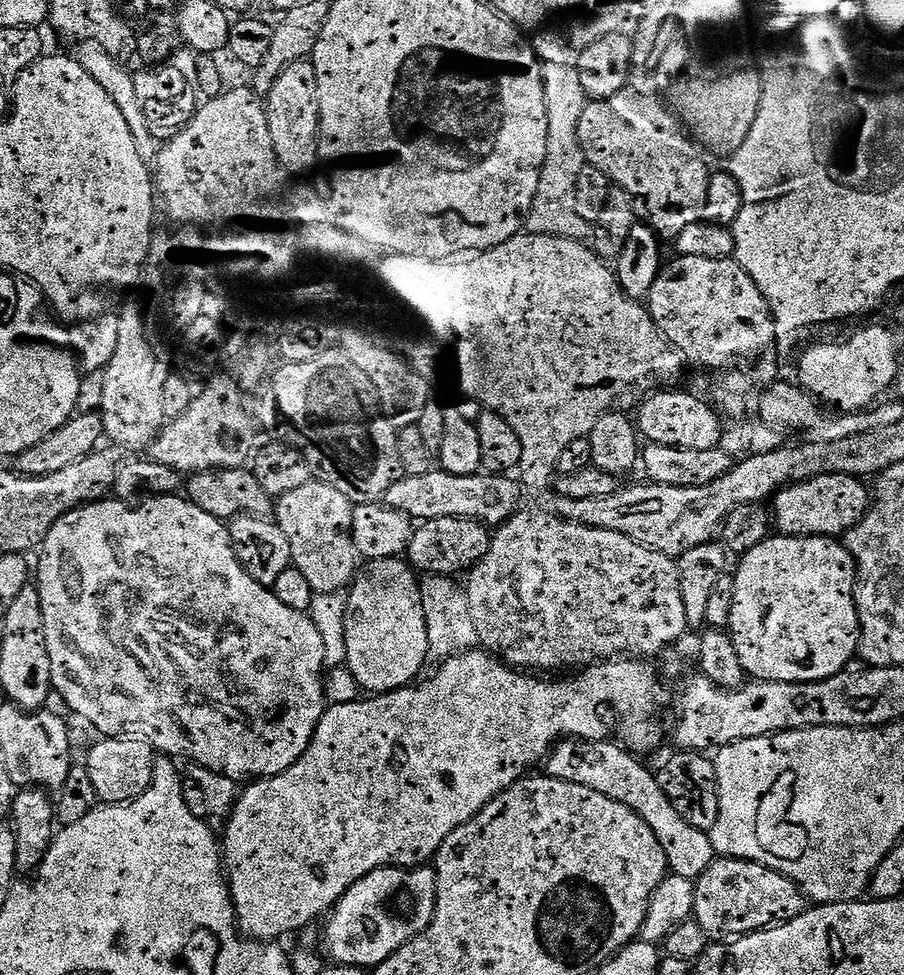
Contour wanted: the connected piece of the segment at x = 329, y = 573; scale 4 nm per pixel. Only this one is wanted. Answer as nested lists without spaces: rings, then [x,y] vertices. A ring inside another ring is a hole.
[[[315,478],[290,494],[282,494],[275,501],[274,519],[290,542],[293,565],[302,570],[313,593],[343,593],[357,579],[358,553],[352,537],[353,507],[352,500],[346,498],[346,494]]]

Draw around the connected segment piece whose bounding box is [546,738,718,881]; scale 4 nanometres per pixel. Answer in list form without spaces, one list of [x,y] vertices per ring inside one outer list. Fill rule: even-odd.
[[[565,738],[548,753],[546,761],[547,775],[562,782],[574,782],[578,786],[586,786],[590,790],[598,790],[598,794],[606,794],[606,798],[614,798],[614,802],[622,802],[622,806],[630,806],[650,830],[658,838],[662,850],[666,854],[669,873],[687,880],[699,880],[702,874],[716,859],[716,851],[712,845],[711,835],[686,822],[678,810],[674,810],[674,802],[666,798],[666,790],[656,780],[656,772],[643,764],[639,755],[633,754],[619,743],[612,744],[606,740],[578,740]]]

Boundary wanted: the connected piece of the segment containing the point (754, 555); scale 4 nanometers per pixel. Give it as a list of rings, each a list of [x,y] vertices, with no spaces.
[[[772,534],[760,545],[754,546],[748,552],[739,557],[740,569],[736,572],[736,585],[732,588],[732,613],[728,616],[727,627],[734,646],[738,650],[738,659],[742,661],[745,673],[753,681],[768,680],[770,682],[818,682],[839,672],[845,671],[848,664],[858,656],[860,646],[860,615],[856,609],[856,590],[858,587],[858,569],[856,559],[851,556],[847,547],[839,539],[830,536],[786,536]]]

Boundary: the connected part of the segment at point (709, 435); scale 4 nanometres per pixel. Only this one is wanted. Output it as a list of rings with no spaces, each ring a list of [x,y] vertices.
[[[657,390],[639,405],[638,431],[648,444],[686,450],[710,450],[721,447],[724,428],[720,416],[704,400],[677,390]]]

